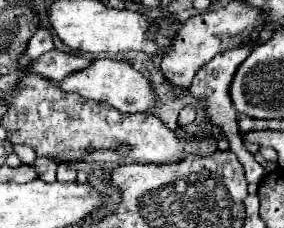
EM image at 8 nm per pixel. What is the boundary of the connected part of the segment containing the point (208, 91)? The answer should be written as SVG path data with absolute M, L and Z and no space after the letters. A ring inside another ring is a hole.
M244 39L236 49L228 49L228 51L216 55L208 65L204 65L204 67L200 69L200 73L196 73L196 77L194 77L192 85L190 85L190 93L192 93L192 97L194 97L196 101L202 101L202 107L204 107L204 111L206 111L206 115L208 115L208 121L210 121L212 125L220 127L220 133L224 135L224 139L226 139L228 145L230 145L230 151L234 151L234 153L240 157L242 165L244 165L244 169L246 169L246 179L248 179L248 183L258 185L260 179L264 177L264 169L262 169L262 165L258 165L258 163L254 161L252 153L246 151L246 147L244 147L244 143L242 143L242 139L240 139L240 135L238 135L238 125L236 125L236 117L238 117L238 115L236 115L236 111L232 109L232 101L230 101L230 97L228 97L228 85L230 85L230 81L232 81L236 69L240 67L240 61L244 61L244 57L248 57L248 53L252 51L250 45L254 45L254 43L248 43L248 39Z

